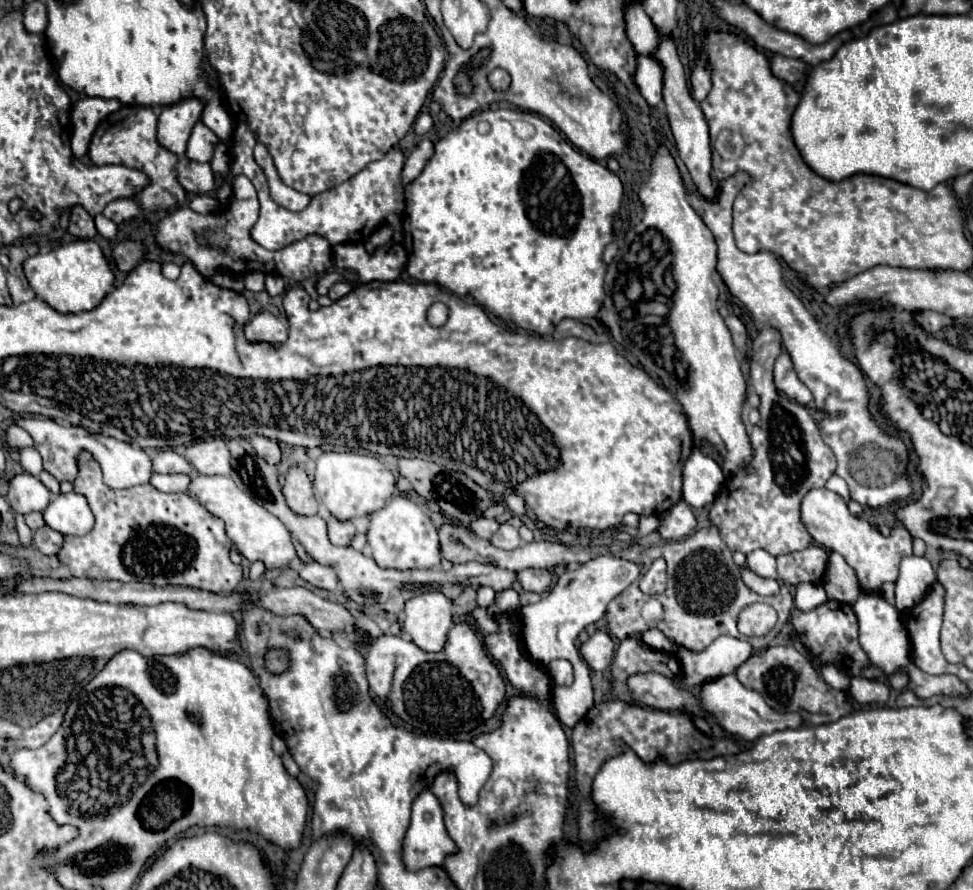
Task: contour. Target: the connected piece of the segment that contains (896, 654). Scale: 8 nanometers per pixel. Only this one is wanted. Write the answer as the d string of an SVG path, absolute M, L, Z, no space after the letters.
M863 592L859 596L859 600L853 604L853 610L859 618L859 642L861 648L867 652L869 660L879 666L887 676L889 676L889 686L897 692L901 692L907 686L907 678L903 674L899 674L899 668L909 664L909 638L905 634L905 628L901 624L899 618L899 610L895 606L891 606L889 602L885 602L885 598L881 594L871 594L871 592Z

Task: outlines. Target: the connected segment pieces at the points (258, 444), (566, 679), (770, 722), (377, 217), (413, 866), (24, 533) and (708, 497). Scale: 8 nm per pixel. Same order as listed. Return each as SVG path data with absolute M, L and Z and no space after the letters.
M253 436L253 438L251 438L251 446L253 446L255 452L257 452L263 460L267 460L269 464L279 464L279 460L281 460L281 450L279 450L277 442L273 442L273 440L265 438L265 436Z
M563 658L551 660L547 668L557 686L569 686L573 682L573 666L569 660L563 660Z
M729 674L729 676L723 676L723 678L717 678L709 684L705 684L701 688L701 708L705 712L709 712L715 722L719 722L729 734L735 734L735 736L741 736L749 742L755 742L759 736L763 734L771 734L775 732L777 728L801 728L805 724L803 716L799 712L787 712L787 714L781 714L781 712L775 712L765 700L763 696L759 696L759 692L755 690L749 690L745 688L735 674Z
M245 122L237 124L235 134L229 144L231 152L231 174L239 176L245 174L259 194L261 204L261 220L255 222L251 228L251 236L257 244L261 244L267 250L281 250L297 240L303 240L309 234L325 236L331 246L347 242L365 242L377 228L389 224L393 228L393 240L401 242L401 212L405 210L405 196L403 196L403 184L401 184L401 170L405 164L405 156L399 148L391 148L381 160L367 164L359 174L355 174L351 180L323 192L323 196L313 196L311 204L301 212L291 212L275 204L269 196L267 178L261 170L261 166L253 158L253 148L257 140L255 134L249 130Z
M423 790L417 796L417 800L413 802L411 826L403 840L403 860L405 860L407 870L421 870L427 866L443 866L443 860L455 852L457 852L455 842L447 836L447 830L443 824L443 810L441 810L439 800L429 790Z
M17 514L15 520L17 520L17 532L19 532L19 540L21 540L21 544L23 544L23 546L31 544L31 538L33 538L33 536L31 536L31 534L33 534L31 528L25 524L25 520L23 520L21 514Z
M695 448L683 468L683 500L693 508L713 504L723 482L725 476L721 466Z

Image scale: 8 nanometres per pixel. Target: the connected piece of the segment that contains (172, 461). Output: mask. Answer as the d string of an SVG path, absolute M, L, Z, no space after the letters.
M171 448L151 452L151 460L153 460L153 472L159 472L159 474L175 474L175 472L191 474L193 470L191 464Z

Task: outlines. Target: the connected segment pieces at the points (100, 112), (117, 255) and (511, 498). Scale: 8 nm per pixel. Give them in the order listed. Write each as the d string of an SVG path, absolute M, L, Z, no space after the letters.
M83 98L79 100L71 110L71 122L73 122L73 138L71 138L71 150L77 158L87 154L91 136L97 128L97 124L111 112L119 110L119 100L103 100L103 98Z
M125 240L113 248L113 260L115 260L117 268L123 272L129 272L131 268L135 268L141 256L143 256L143 246L139 242Z
M509 494L503 498L507 502L507 508L515 514L515 516L523 516L525 514L525 502L517 496L517 494Z

